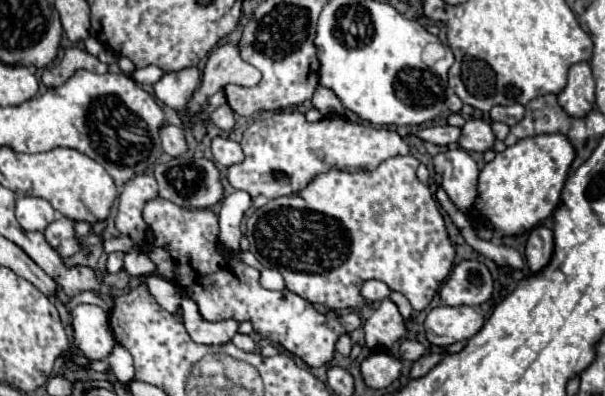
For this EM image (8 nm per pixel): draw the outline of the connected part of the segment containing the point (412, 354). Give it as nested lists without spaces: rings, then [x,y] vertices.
[[[403,340],[399,352],[403,358],[409,358],[411,362],[419,360],[419,356],[427,356],[427,348],[417,340]]]

